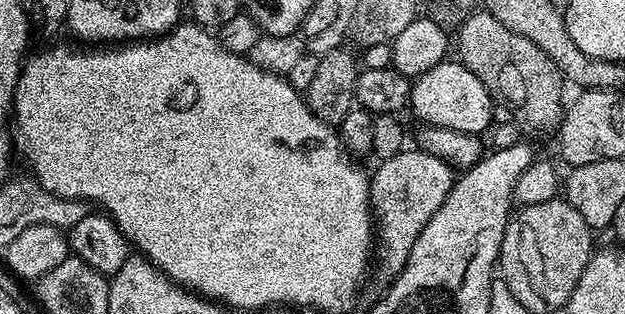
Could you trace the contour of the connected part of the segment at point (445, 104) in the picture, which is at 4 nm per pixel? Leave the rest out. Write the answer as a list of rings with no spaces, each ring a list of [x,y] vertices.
[[[443,61],[413,80],[410,107],[419,115],[418,119],[423,124],[447,127],[472,135],[478,135],[482,130],[485,132],[491,126],[494,107],[488,89],[484,81],[480,81],[480,77],[476,77],[476,73],[468,70],[462,62],[450,62]]]

